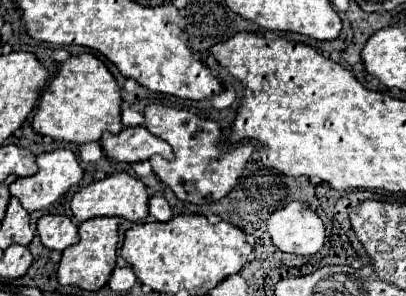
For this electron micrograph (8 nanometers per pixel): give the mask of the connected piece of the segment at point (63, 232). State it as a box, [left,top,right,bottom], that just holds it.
[36,214,78,250]

